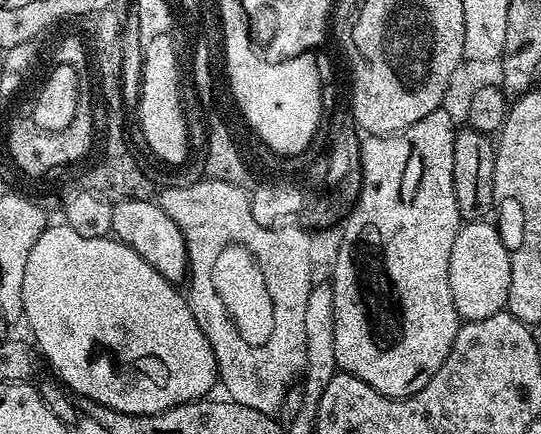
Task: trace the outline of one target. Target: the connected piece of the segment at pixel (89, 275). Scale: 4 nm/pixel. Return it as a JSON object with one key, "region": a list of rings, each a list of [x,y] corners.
{"region":[[[67,226],[62,228],[45,227],[42,237],[38,237],[38,241],[34,241],[34,249],[30,249],[30,257],[26,257],[26,278],[22,281],[23,311],[25,317],[28,318],[28,327],[32,330],[33,337],[36,338],[35,346],[42,356],[43,362],[45,359],[52,366],[54,373],[52,375],[69,392],[77,391],[77,396],[80,399],[89,399],[115,411],[131,415],[153,415],[159,411],[176,407],[180,403],[203,399],[211,392],[208,390],[212,386],[214,388],[217,386],[218,372],[214,349],[210,345],[206,333],[202,333],[198,321],[194,321],[194,313],[190,309],[185,292],[177,284],[166,281],[166,277],[162,277],[162,273],[158,273],[158,269],[154,269],[154,265],[142,261],[142,257],[138,257],[138,253],[134,253],[134,249],[130,249],[130,245],[121,243],[115,237],[107,235],[82,237],[82,233],[74,233],[74,229]]]}

